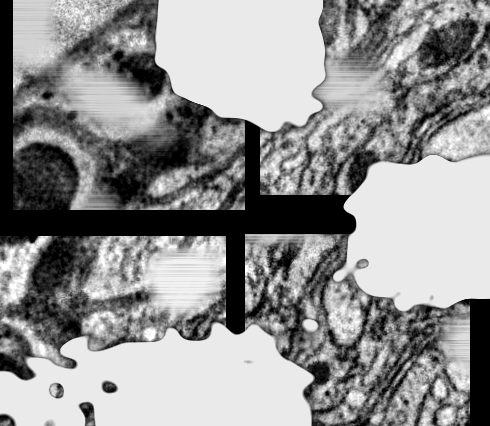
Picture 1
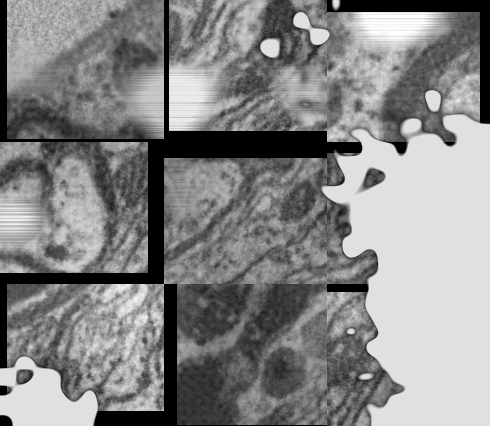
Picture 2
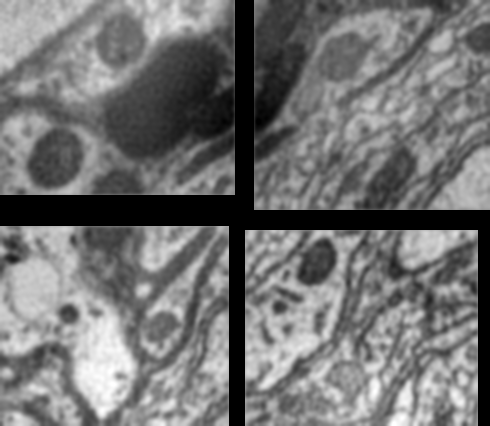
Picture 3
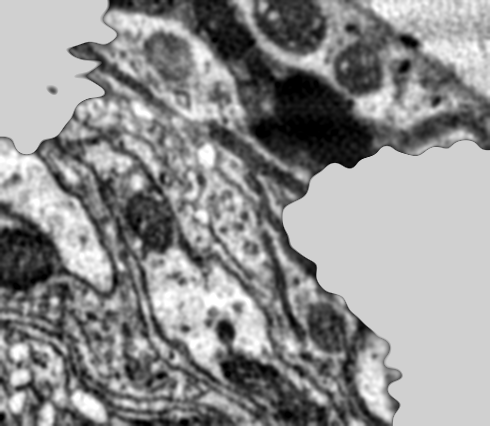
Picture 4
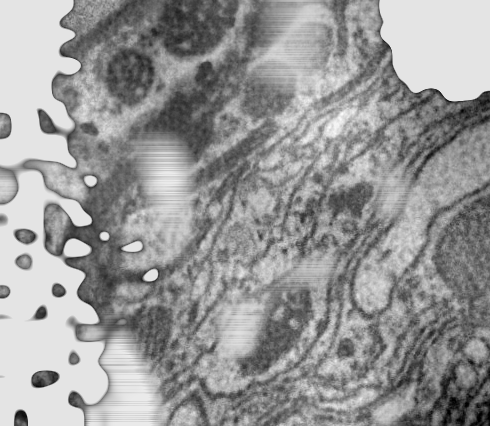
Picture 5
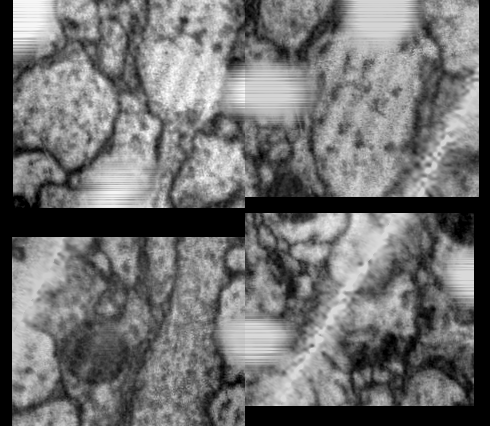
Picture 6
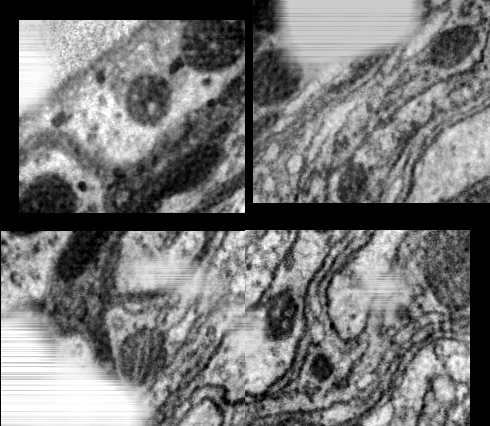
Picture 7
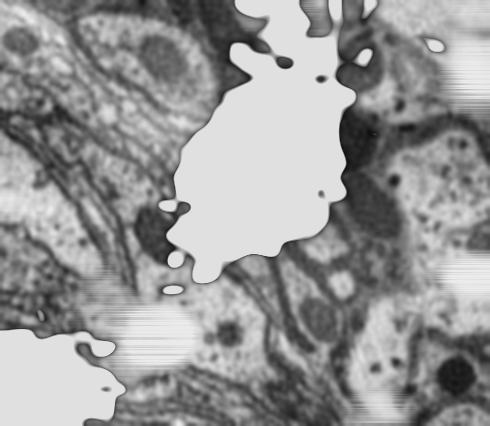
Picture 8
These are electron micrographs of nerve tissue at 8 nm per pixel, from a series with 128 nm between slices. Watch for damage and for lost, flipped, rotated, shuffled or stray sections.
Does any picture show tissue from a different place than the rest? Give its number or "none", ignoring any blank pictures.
6

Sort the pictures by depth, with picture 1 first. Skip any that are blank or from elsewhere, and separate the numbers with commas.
1, 7, 5, 2, 4, 8, 3

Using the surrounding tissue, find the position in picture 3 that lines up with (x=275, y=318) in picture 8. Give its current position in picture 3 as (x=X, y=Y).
(x=197, y=331)

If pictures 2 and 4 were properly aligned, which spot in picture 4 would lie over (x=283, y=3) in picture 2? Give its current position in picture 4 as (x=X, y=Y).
(x=211, y=298)

